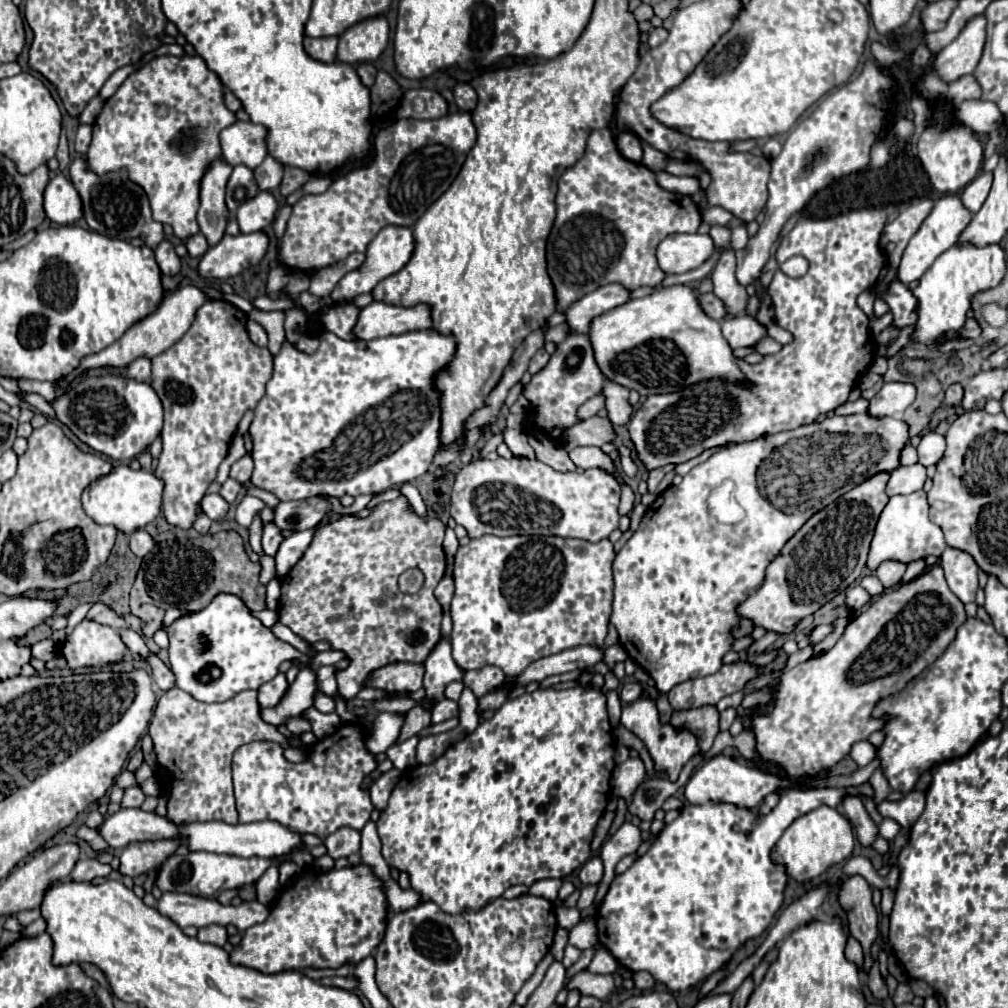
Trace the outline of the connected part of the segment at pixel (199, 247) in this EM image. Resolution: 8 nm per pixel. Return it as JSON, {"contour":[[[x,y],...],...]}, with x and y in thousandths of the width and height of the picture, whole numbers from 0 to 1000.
{"contour":[[[194,231],[190,235],[185,237],[185,247],[188,251],[188,255],[200,255],[206,247],[206,241],[204,241],[204,235],[200,231]]]}

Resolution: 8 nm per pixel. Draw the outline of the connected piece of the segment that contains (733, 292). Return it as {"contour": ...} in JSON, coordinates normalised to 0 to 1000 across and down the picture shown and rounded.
{"contour":[[[718,247],[716,255],[712,257],[708,269],[706,269],[706,281],[708,281],[708,293],[716,297],[720,307],[720,316],[738,314],[740,303],[742,303],[742,291],[740,285],[732,281],[730,273],[730,257],[726,247]]]}

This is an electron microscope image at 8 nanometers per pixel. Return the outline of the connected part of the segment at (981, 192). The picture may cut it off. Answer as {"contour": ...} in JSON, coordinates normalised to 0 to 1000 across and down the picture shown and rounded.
{"contour":[[[972,172],[968,178],[964,178],[952,191],[952,199],[960,209],[970,209],[974,201],[978,199],[978,193],[982,189],[984,172]]]}

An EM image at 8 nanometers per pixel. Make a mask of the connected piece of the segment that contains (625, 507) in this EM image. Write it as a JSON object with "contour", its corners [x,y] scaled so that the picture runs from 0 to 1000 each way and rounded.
{"contour":[[[615,479],[617,483],[617,497],[615,497],[615,511],[623,511],[627,507],[629,501],[629,487],[625,485],[625,481]]]}

